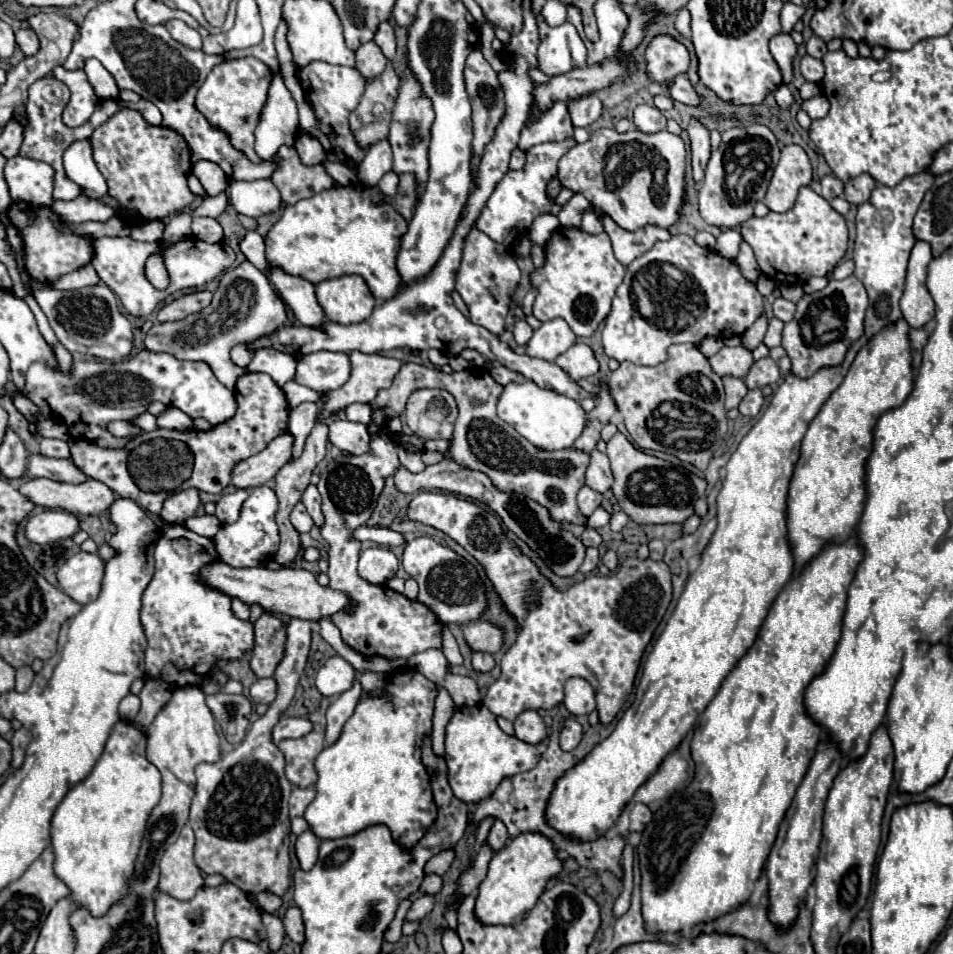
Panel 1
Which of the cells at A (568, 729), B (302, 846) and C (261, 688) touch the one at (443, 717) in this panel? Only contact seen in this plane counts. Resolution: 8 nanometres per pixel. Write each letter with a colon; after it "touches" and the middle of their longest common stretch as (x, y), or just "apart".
A: apart
B: apart
C: apart

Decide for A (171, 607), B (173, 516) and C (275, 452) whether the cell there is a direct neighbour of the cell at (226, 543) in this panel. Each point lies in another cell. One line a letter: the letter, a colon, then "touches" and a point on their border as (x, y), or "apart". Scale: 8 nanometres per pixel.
A: touches (215, 549)
B: apart
C: touches (259, 485)

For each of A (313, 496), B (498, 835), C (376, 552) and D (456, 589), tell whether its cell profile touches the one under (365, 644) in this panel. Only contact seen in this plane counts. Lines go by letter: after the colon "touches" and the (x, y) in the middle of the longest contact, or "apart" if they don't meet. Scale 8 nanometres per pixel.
A: touches (321, 505)
B: apart
C: touches (362, 577)
D: touches (428, 609)

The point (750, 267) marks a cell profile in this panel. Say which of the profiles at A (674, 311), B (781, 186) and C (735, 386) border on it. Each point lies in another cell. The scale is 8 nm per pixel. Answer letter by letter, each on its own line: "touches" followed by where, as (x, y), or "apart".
A: touches (742, 274)
B: apart
C: apart

